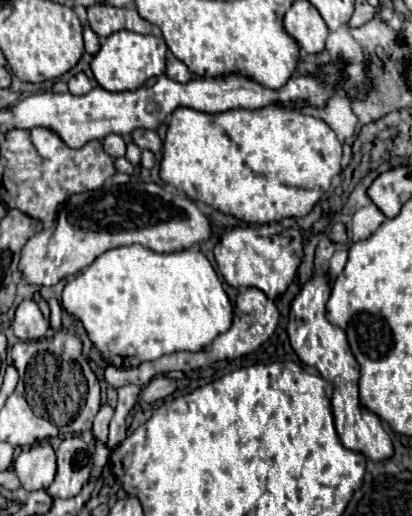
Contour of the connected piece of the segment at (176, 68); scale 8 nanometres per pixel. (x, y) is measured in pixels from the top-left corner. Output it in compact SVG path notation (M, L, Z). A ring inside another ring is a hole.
M168 53L168 61L166 61L166 75L172 77L174 81L180 81L180 83L188 83L192 79L192 73L188 71L188 67L178 61L172 53Z

